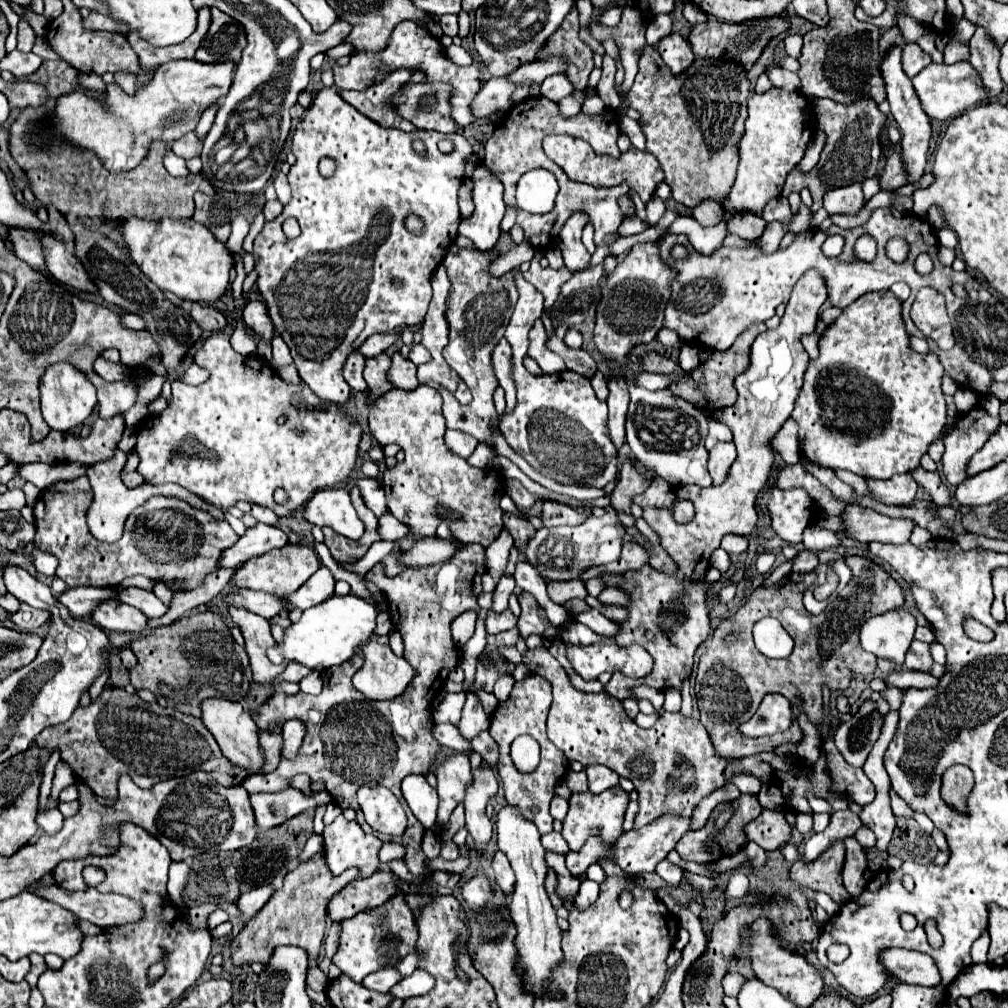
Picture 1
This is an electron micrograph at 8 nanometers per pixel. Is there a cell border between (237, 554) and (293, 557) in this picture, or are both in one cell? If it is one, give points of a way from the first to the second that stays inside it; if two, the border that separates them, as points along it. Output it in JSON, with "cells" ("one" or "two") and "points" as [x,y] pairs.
{"cells":"two","points":[[245,563],[248,560],[251,560],[252,558],[263,556],[264,554],[271,552],[272,550],[283,548],[284,546],[287,546],[289,543]]}

